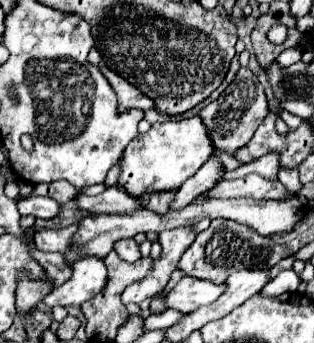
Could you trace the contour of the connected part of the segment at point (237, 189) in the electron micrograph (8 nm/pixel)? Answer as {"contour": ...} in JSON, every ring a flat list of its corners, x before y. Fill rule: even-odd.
{"contour":[[249,174,237,180,221,180,211,190,197,196,197,200,193,202,205,202,205,200,217,200,217,198,253,198,253,200,277,198,277,200,283,200,289,196,291,194,285,190,285,186,279,180,265,180,259,174]]}

